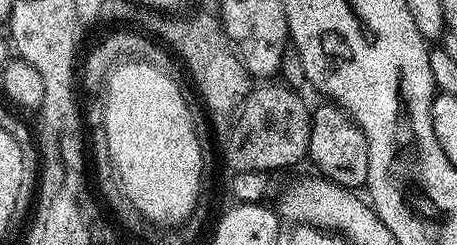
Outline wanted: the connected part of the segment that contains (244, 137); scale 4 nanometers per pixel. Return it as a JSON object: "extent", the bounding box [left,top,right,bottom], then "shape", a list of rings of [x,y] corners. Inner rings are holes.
{"extent":[226,83,313,173],"shape":[[[268,83],[266,87],[258,86],[251,90],[248,97],[246,98],[244,104],[242,104],[239,113],[237,114],[235,123],[236,125],[233,127],[228,141],[226,143],[226,161],[232,167],[231,170],[233,172],[265,172],[272,173],[274,169],[282,169],[284,167],[290,167],[292,165],[298,164],[301,160],[304,161],[307,158],[310,150],[311,143],[311,119],[313,117],[313,112],[311,106],[308,107],[307,103],[294,91],[286,88],[280,87],[278,85],[270,85],[274,83]]]}

